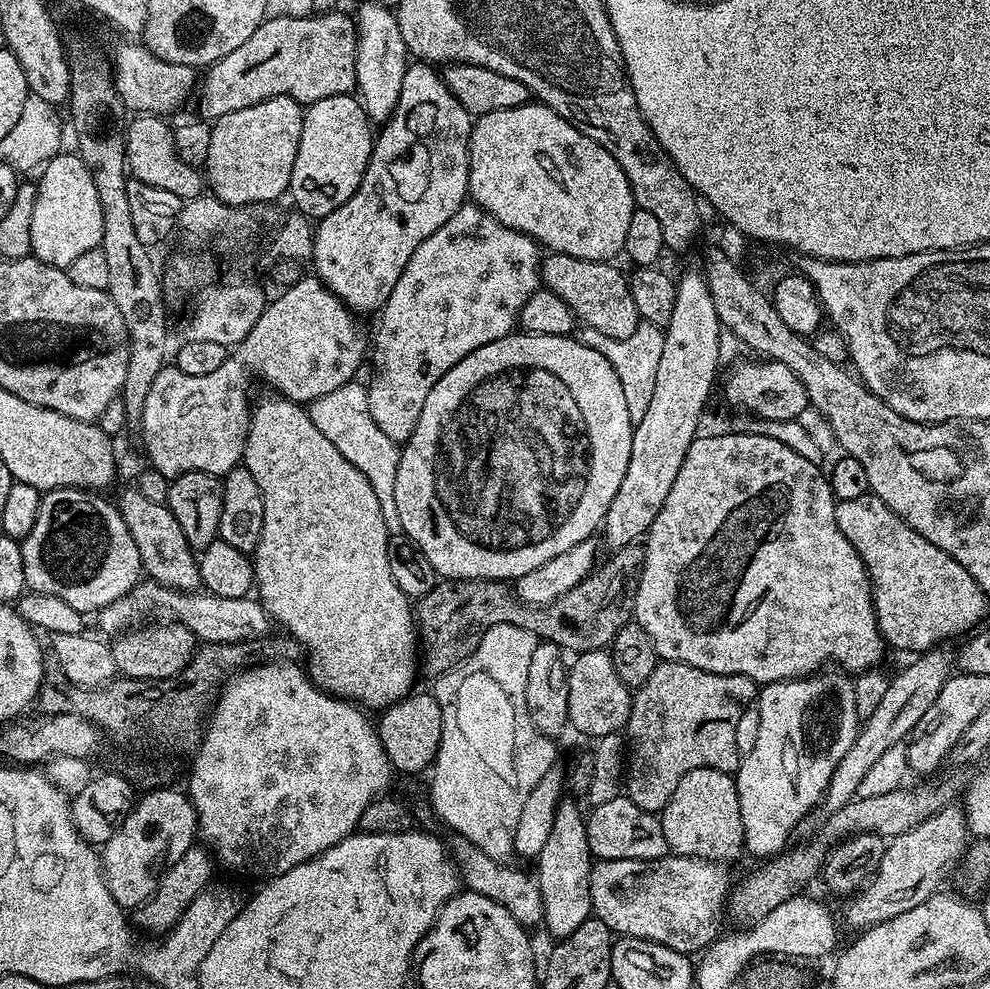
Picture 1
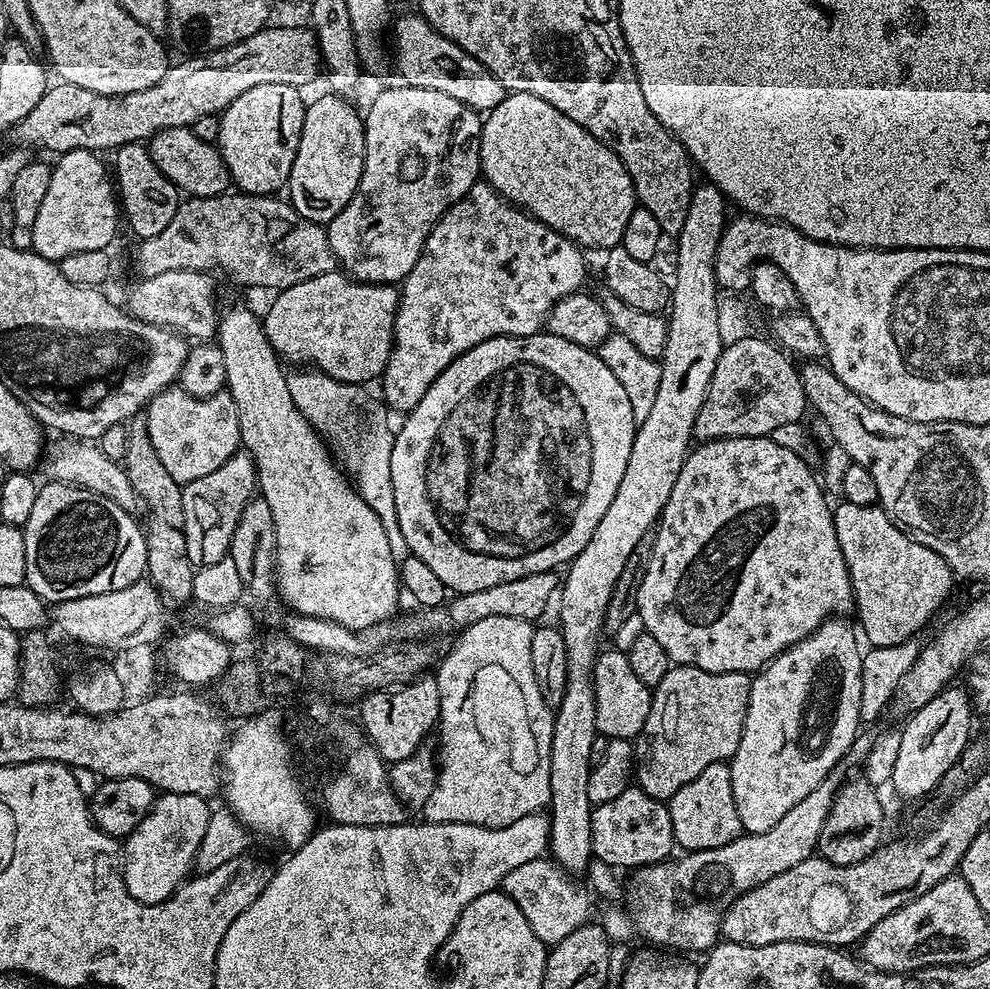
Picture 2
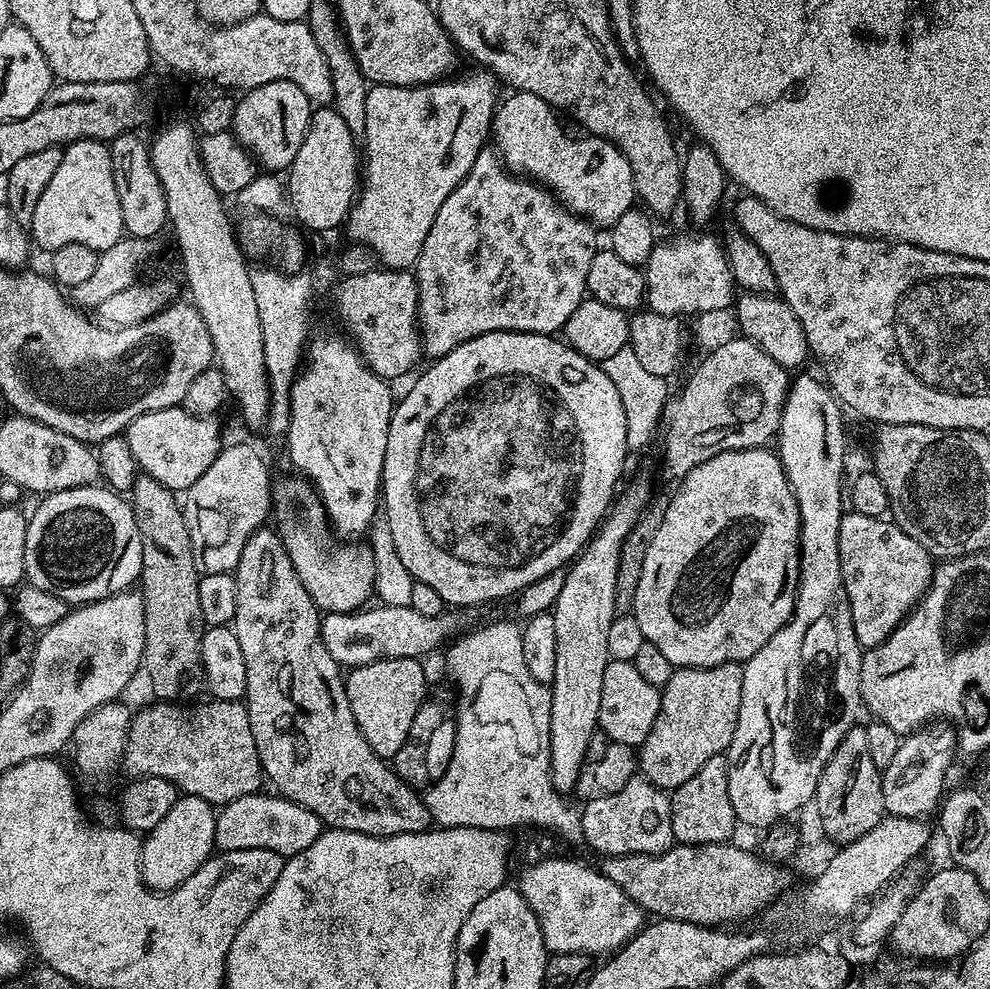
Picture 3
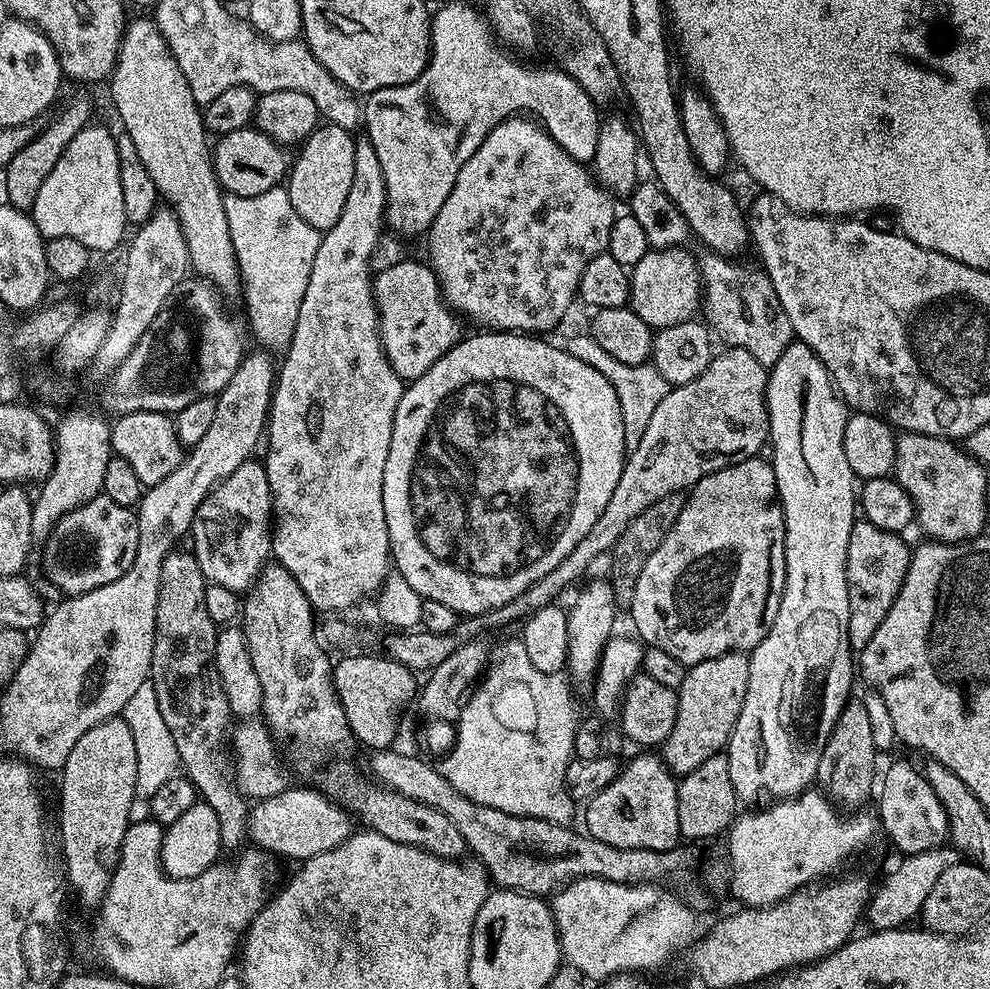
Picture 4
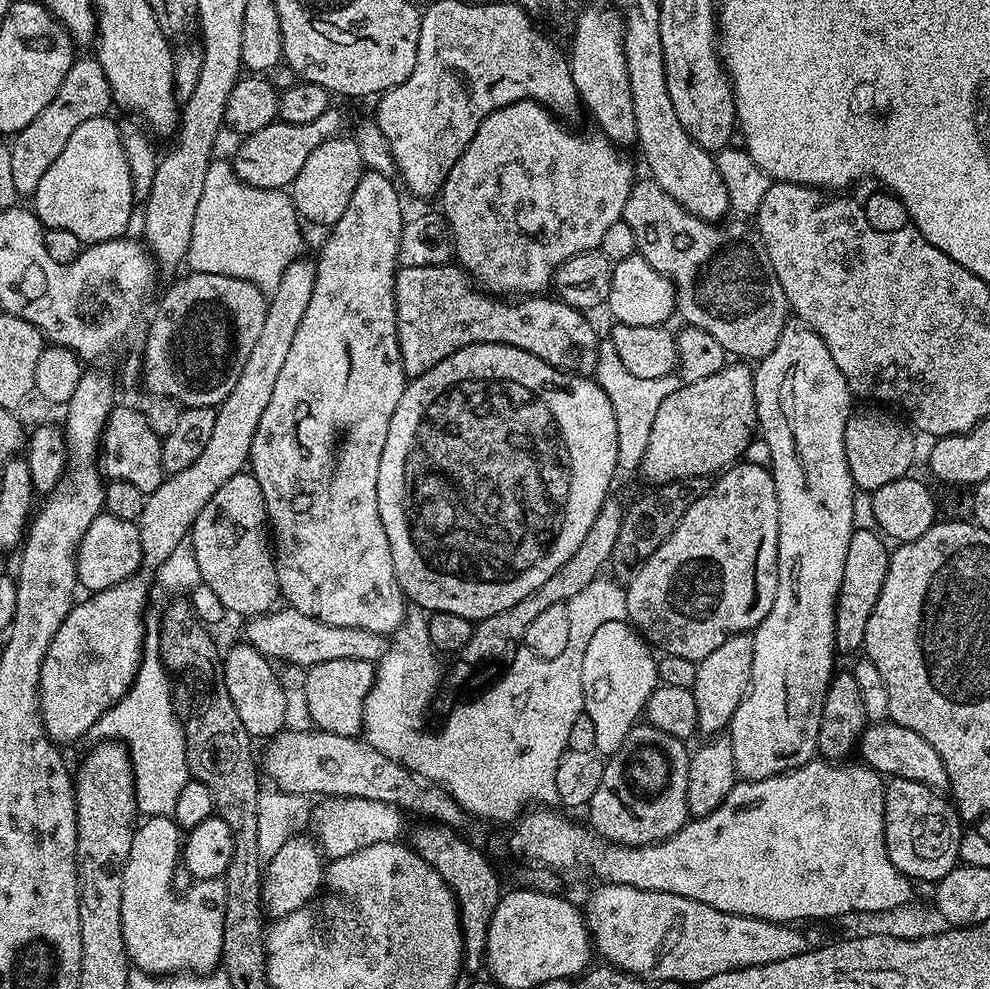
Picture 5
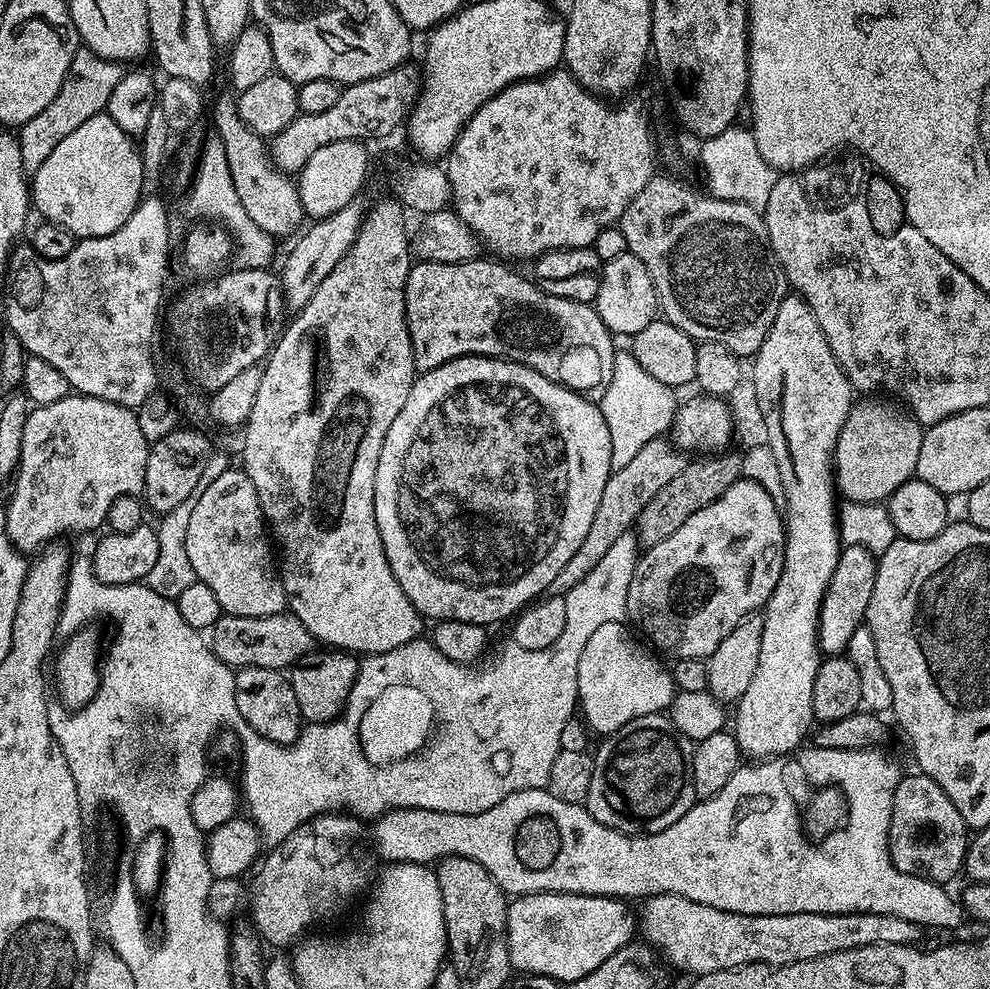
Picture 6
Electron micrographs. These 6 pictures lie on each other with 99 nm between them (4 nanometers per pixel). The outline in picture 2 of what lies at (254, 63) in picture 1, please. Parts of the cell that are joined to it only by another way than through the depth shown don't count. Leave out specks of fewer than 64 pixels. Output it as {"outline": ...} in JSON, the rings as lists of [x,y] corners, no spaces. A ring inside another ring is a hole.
{"outline":[[[265,26],[261,32],[255,32],[250,38],[246,38],[242,42],[232,44],[229,48],[218,48],[214,52],[206,52],[203,54],[192,54],[187,57],[181,64],[173,63],[162,78],[162,82],[156,82],[154,86],[150,86],[146,90],[138,90],[134,94],[126,94],[125,96],[107,96],[106,94],[94,94],[94,90],[82,90],[82,86],[74,86],[63,82],[56,82],[49,87],[47,92],[42,94],[42,98],[38,98],[38,106],[34,106],[34,110],[30,110],[30,114],[26,114],[26,118],[22,118],[22,122],[18,122],[16,127],[11,129],[10,136],[16,139],[15,143],[20,146],[27,146],[29,149],[44,147],[48,152],[56,152],[55,154],[63,154],[74,150],[75,148],[84,148],[87,152],[95,152],[104,154],[104,151],[115,150],[121,148],[124,144],[139,144],[152,139],[156,133],[166,130],[167,128],[186,128],[194,122],[198,122],[198,118],[203,116],[215,116],[221,112],[225,112],[230,106],[230,102],[234,102],[234,98],[238,98],[238,94],[246,94],[246,90],[250,90],[254,86],[262,86],[263,84],[294,84],[297,86],[305,86],[319,73],[322,68],[320,59],[320,49],[316,47],[316,37],[307,27],[298,28],[275,28]]]}

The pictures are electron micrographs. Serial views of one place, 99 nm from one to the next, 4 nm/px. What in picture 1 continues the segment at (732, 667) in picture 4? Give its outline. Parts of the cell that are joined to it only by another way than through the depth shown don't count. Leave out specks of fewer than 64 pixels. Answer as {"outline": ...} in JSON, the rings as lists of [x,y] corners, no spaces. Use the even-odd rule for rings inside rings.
{"outline":[[[673,660],[657,663],[654,674],[646,678],[640,688],[635,689],[632,697],[632,713],[626,729],[626,795],[634,802],[634,806],[642,806],[642,810],[663,812],[670,802],[674,790],[678,790],[678,782],[690,770],[713,768],[729,774],[740,767],[742,747],[736,741],[740,732],[740,719],[744,716],[744,707],[755,701],[758,686],[745,676],[727,676],[726,674],[710,674],[706,670],[698,670],[689,664],[679,664]]]}

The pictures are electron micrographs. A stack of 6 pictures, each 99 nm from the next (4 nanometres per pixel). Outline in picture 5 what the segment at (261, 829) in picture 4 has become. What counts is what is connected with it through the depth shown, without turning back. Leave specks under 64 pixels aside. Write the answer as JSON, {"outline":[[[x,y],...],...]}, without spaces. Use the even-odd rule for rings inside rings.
{"outline":[[[334,796],[324,798],[313,807],[310,817],[311,839],[329,861],[346,858],[354,850],[366,850],[378,842],[399,841],[404,832],[405,813],[386,802],[374,802],[357,796]]]}

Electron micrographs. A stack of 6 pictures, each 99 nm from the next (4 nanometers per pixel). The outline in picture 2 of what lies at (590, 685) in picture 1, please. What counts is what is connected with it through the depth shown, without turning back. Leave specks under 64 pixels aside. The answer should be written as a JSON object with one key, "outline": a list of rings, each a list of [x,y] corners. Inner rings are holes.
{"outline":[[[601,651],[594,662],[592,671],[592,689],[594,690],[594,718],[596,731],[607,736],[609,740],[624,739],[635,741],[642,726],[646,726],[646,718],[650,714],[653,689],[648,688],[634,674],[627,655],[623,651]]]}

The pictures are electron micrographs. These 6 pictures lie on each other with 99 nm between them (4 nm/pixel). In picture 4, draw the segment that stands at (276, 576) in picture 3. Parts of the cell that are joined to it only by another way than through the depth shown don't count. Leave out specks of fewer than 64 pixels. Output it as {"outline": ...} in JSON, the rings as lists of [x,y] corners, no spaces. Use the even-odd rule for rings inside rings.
{"outline":[[[269,562],[257,574],[255,584],[242,600],[243,620],[250,662],[254,662],[258,682],[262,682],[262,719],[281,745],[292,744],[288,756],[297,772],[309,778],[312,788],[336,801],[359,823],[361,820],[365,829],[443,860],[460,860],[466,845],[450,817],[382,788],[351,768],[347,756],[354,749],[354,737],[332,682],[333,661],[316,641],[318,620],[311,602],[281,564]],[[324,767],[330,772],[316,772],[316,768]]]}

